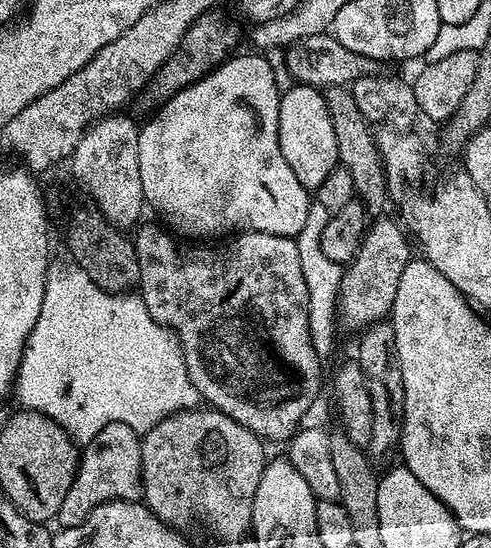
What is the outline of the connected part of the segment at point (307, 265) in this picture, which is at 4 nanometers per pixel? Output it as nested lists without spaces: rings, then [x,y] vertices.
[[[312,200],[308,203],[306,212],[306,224],[302,224],[302,232],[296,235],[298,244],[298,257],[302,260],[302,276],[306,276],[306,288],[308,289],[308,323],[312,333],[312,343],[316,353],[327,356],[332,350],[332,337],[338,334],[338,326],[334,321],[335,309],[340,294],[340,282],[344,279],[345,267],[339,262],[330,260],[326,252],[322,252],[322,228],[326,228],[330,217],[330,211],[320,202]]]

